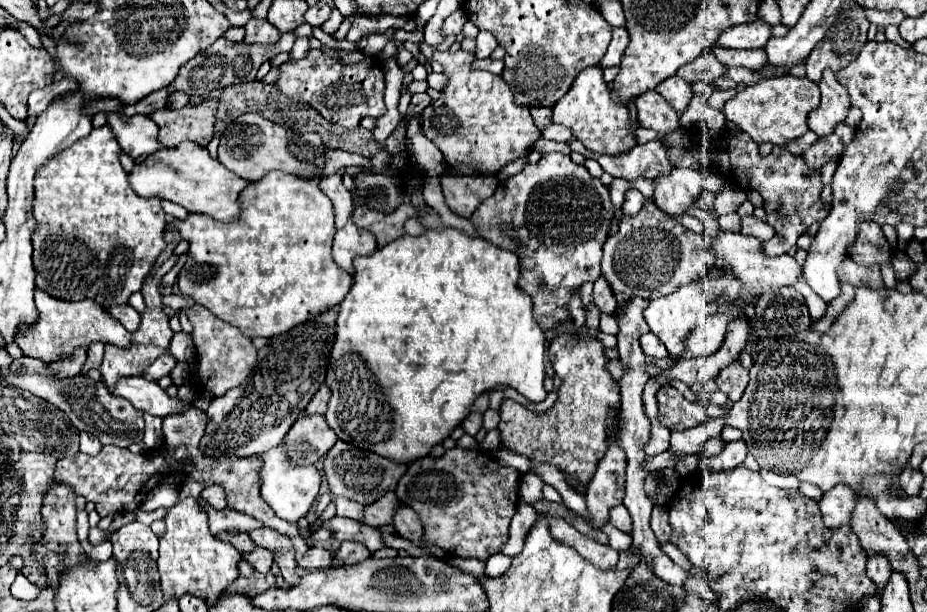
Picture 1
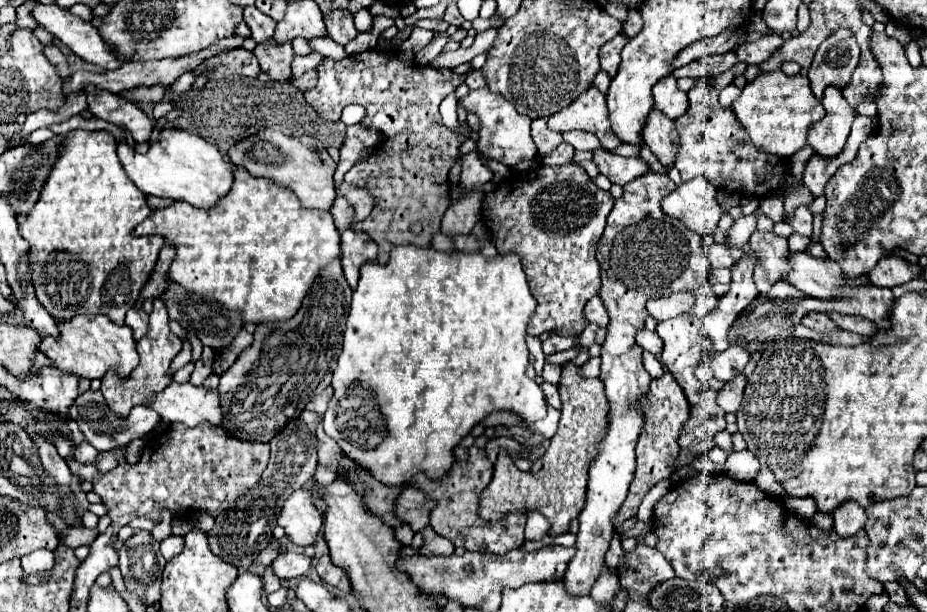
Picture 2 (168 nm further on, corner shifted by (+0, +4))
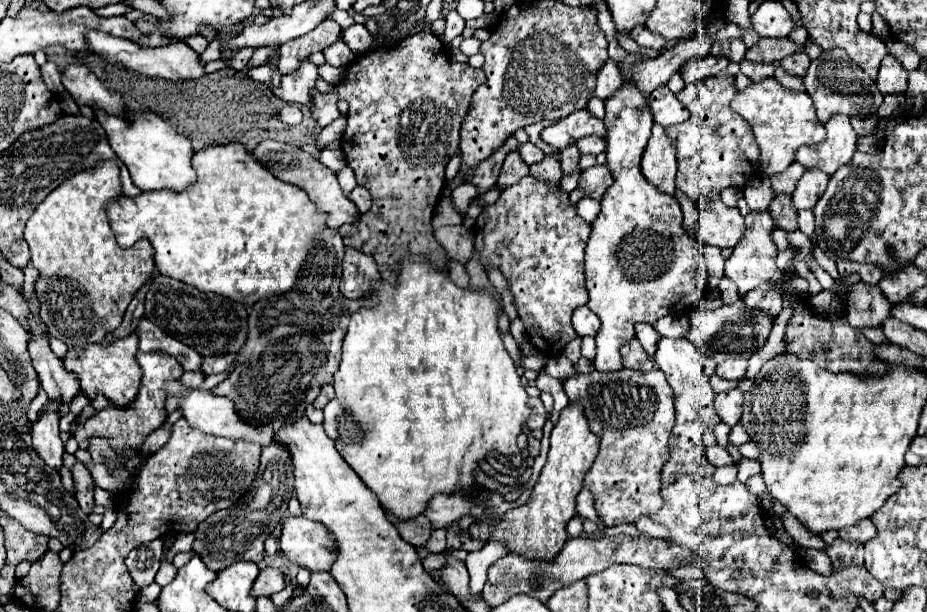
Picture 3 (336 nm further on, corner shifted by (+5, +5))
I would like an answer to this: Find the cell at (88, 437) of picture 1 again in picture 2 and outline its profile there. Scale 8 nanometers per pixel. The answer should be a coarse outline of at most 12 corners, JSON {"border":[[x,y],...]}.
{"border":[[88,441],[76,445],[78,461],[94,461],[98,451]]}

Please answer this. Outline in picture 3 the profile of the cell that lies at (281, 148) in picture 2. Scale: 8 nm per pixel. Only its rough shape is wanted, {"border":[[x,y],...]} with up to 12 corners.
{"border":[[261,142],[253,156],[303,188],[329,228],[355,224],[337,176],[293,144]]}

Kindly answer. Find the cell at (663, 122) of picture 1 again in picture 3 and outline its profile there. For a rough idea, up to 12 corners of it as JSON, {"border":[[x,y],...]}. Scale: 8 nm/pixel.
{"border":[[659,124],[643,152],[647,182],[673,196],[677,158]]}

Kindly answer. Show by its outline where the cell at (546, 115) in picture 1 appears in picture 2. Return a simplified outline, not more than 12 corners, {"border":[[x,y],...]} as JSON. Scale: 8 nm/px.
{"border":[[546,119],[532,121],[532,139],[538,157],[562,143],[562,135],[552,131]]}

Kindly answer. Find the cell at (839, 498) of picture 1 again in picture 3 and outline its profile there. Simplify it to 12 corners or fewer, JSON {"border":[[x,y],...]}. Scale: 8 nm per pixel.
{"border":[[863,520],[851,528],[843,528],[843,540],[855,540],[863,544],[873,540],[877,528],[871,520]]}

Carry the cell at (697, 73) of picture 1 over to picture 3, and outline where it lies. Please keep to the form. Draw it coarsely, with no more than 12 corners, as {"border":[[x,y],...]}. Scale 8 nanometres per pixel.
{"border":[[697,58],[681,68],[683,80],[697,82],[725,70],[729,60]]}

